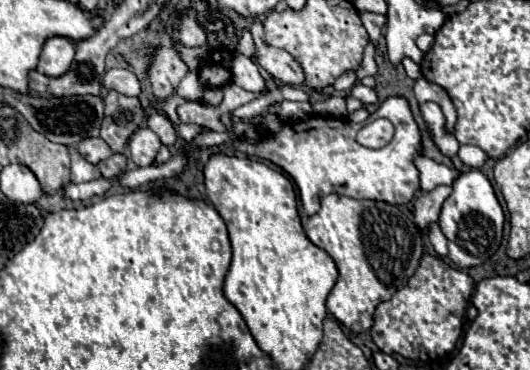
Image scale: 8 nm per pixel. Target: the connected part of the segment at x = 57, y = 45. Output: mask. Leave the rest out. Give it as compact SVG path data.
M52 37L44 43L38 71L48 77L60 77L70 69L74 61L74 43L64 37Z

